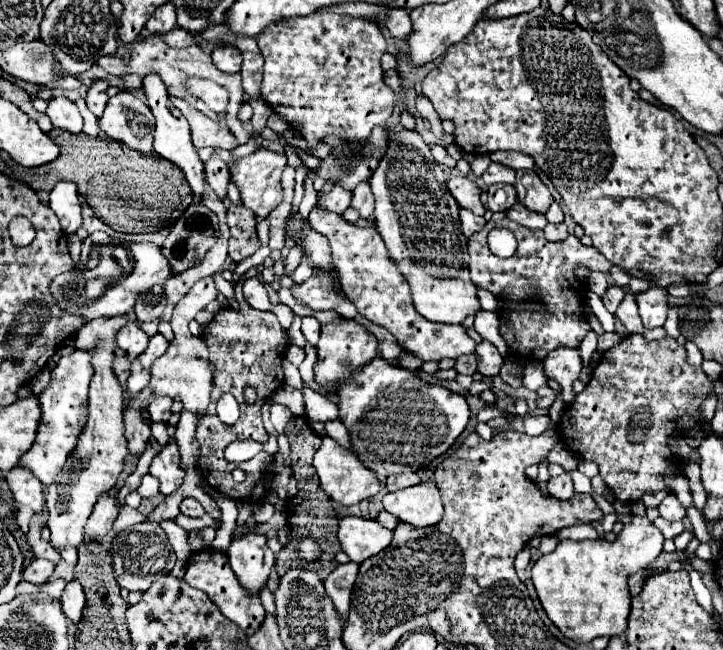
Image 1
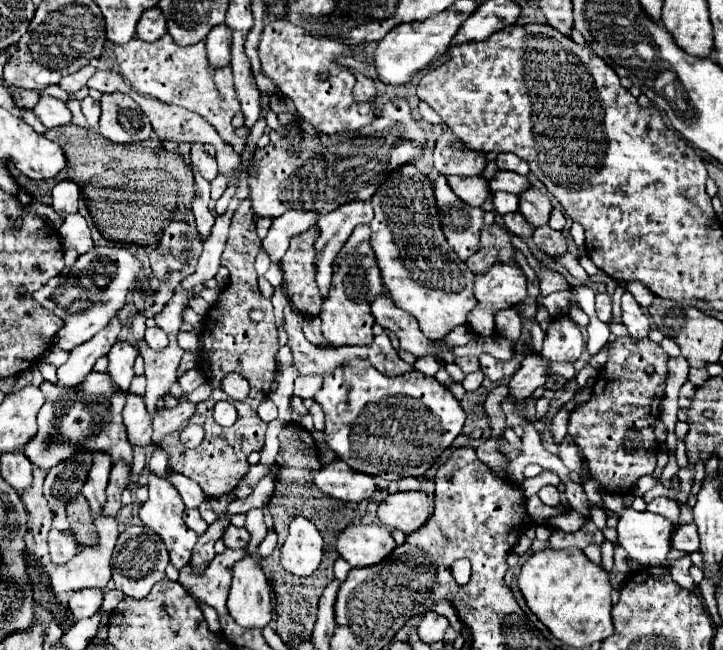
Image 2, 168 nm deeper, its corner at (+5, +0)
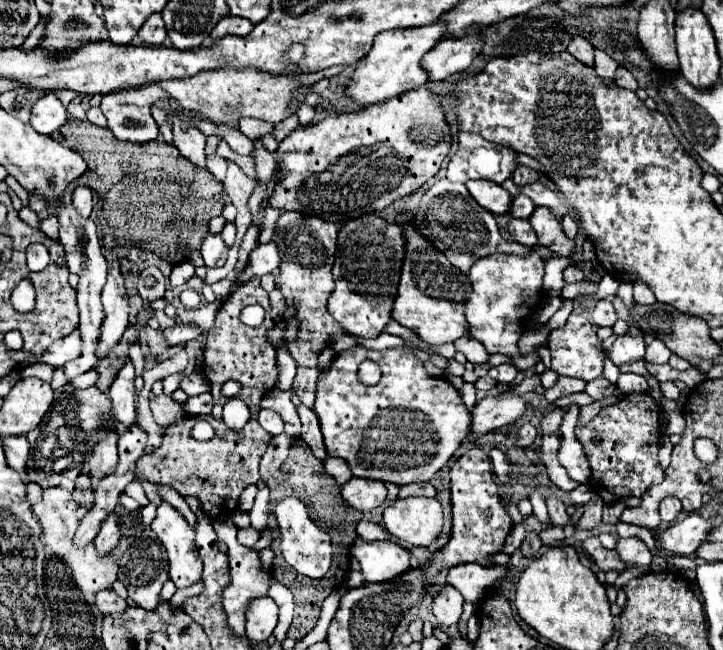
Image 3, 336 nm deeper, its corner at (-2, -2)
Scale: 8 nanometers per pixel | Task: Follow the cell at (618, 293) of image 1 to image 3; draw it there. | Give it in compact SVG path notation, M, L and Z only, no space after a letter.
M603 299L597 303L595 311L593 311L593 321L599 325L599 327L613 327L615 321L617 321L617 313L613 309L613 303Z

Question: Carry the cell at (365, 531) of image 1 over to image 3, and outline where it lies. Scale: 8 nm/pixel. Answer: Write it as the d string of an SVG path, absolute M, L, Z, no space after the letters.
M357 541L351 551L361 563L361 573L369 583L385 583L409 571L409 553L391 541Z

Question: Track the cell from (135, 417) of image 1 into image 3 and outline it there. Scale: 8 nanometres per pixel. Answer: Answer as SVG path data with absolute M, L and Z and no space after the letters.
M113 513L109 515L109 519L105 519L105 525L101 527L99 535L93 539L97 555L109 555L117 547L119 539L121 539L121 529L117 523L117 515Z

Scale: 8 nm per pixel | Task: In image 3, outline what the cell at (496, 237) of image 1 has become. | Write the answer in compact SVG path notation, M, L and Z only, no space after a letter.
M535 251L526 256L493 253L473 263L467 275L471 283L471 293L465 301L469 335L479 343L483 343L489 355L493 353L507 355L519 371L529 371L541 361L537 347L531 353L523 355L519 351L519 339L523 335L523 321L529 319L545 299L543 265L545 265L543 259Z

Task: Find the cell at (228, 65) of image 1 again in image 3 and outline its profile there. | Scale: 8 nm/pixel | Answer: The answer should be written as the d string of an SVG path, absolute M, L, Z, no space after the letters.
M225 17L211 31L211 37L213 37L213 41L217 41L217 39L221 39L225 35L248 35L253 27L254 25L250 21L247 21L247 19L241 19L241 17Z

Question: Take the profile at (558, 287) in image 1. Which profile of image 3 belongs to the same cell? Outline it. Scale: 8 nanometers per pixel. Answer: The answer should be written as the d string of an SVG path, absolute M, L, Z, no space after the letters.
M571 313L565 327L551 331L547 343L551 349L551 369L555 373L567 375L567 377L579 377L583 381L593 381L603 373L605 347L599 341L591 321L587 317L583 317L581 313Z

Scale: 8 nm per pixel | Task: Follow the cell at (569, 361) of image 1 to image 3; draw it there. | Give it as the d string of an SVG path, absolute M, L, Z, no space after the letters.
M511 393L489 395L479 399L475 407L469 411L471 431L467 439L475 443L479 437L517 421L525 413L525 409L527 409L527 401Z

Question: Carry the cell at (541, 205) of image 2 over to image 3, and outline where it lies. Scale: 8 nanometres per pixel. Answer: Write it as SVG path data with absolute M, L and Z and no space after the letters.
M537 207L533 211L533 215L529 217L529 223L533 225L533 229L539 237L539 245L547 247L553 253L551 257L569 259L573 255L575 243L565 237L561 223L557 219L553 219L553 215L549 215L549 211L545 211L545 207Z

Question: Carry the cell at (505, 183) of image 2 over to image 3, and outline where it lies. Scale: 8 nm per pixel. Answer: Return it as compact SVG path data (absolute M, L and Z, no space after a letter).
M539 181L533 183L533 187L519 187L519 191L523 195L531 197L535 201L535 205L551 209L557 219L563 219L565 215L569 215L569 207L565 205L565 201L557 193L553 193L549 187L545 187L543 183L539 183Z

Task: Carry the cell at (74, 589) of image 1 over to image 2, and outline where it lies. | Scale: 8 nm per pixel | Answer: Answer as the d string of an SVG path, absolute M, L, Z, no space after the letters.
M100 589L74 591L68 601L68 609L72 611L74 621L80 621L84 617L92 617L94 613L98 613L100 605L102 605L102 591Z

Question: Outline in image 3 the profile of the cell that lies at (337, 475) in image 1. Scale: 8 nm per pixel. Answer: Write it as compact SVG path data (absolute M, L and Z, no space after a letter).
M353 477L349 483L345 483L341 487L341 495L351 507L367 513L367 511L379 507L385 501L387 487L381 481Z

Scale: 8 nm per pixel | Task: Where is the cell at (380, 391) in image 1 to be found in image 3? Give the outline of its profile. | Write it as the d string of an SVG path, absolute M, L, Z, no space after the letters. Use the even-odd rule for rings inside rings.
M351 347L337 353L329 369L317 379L313 411L319 417L327 455L345 459L355 477L389 481L395 485L429 481L451 459L469 433L469 411L459 391L447 379L425 375L423 363L409 349L401 347L383 351ZM365 359L379 363L383 371L377 385L363 385L357 377L359 363Z

